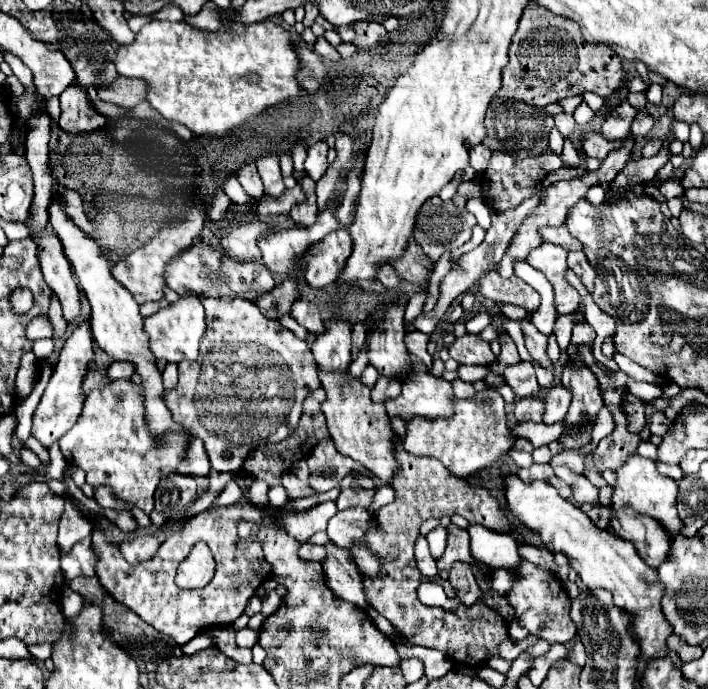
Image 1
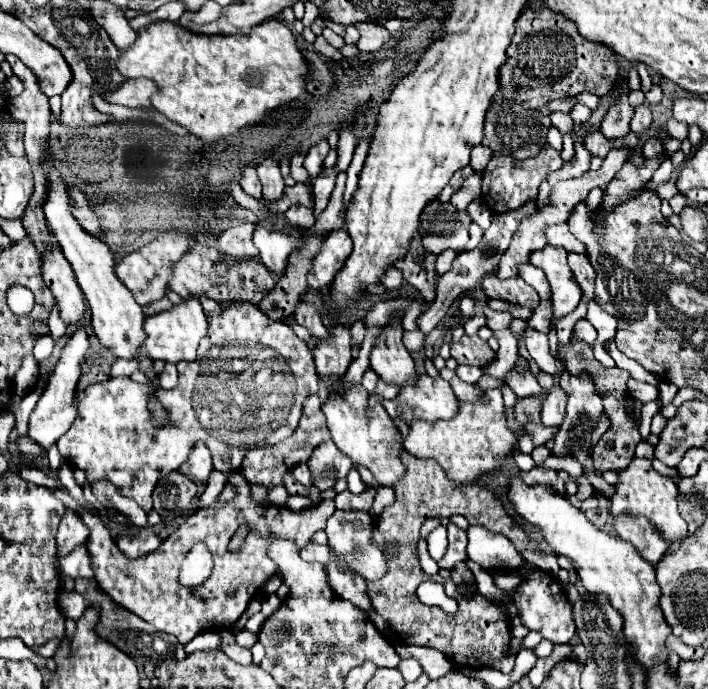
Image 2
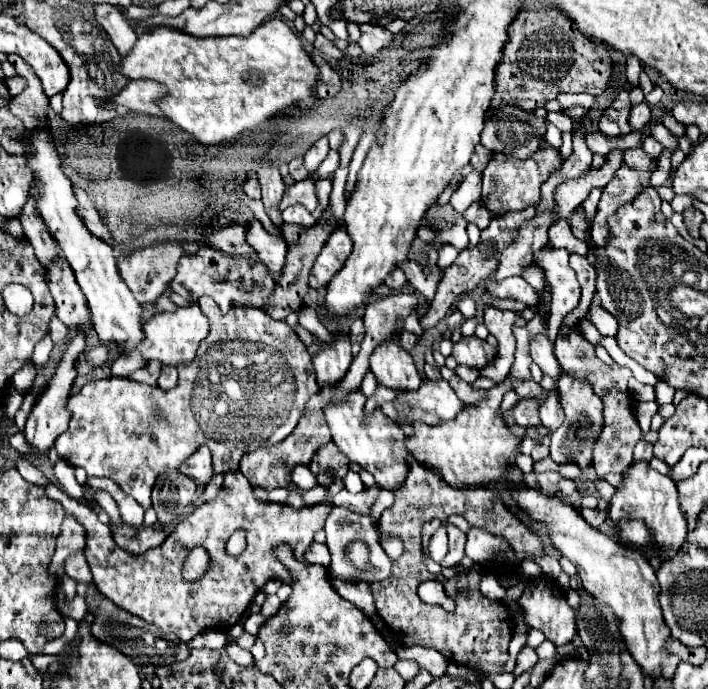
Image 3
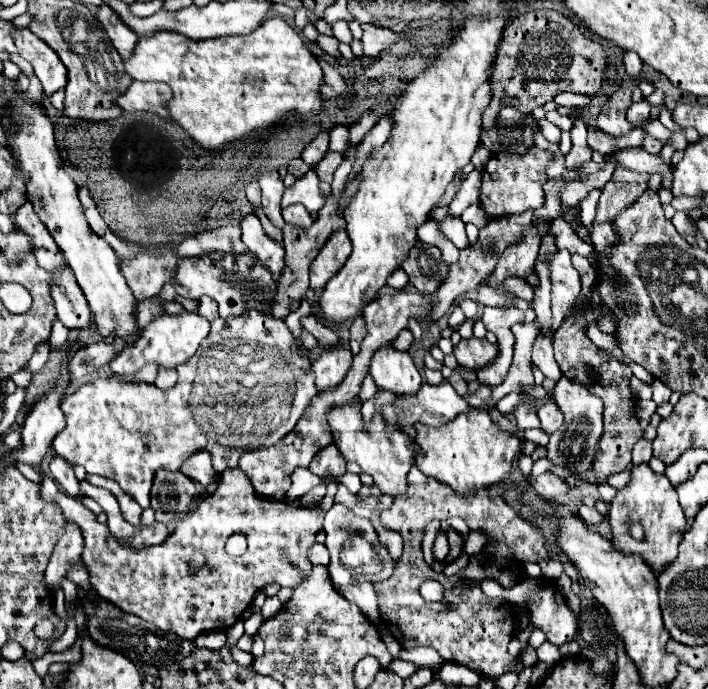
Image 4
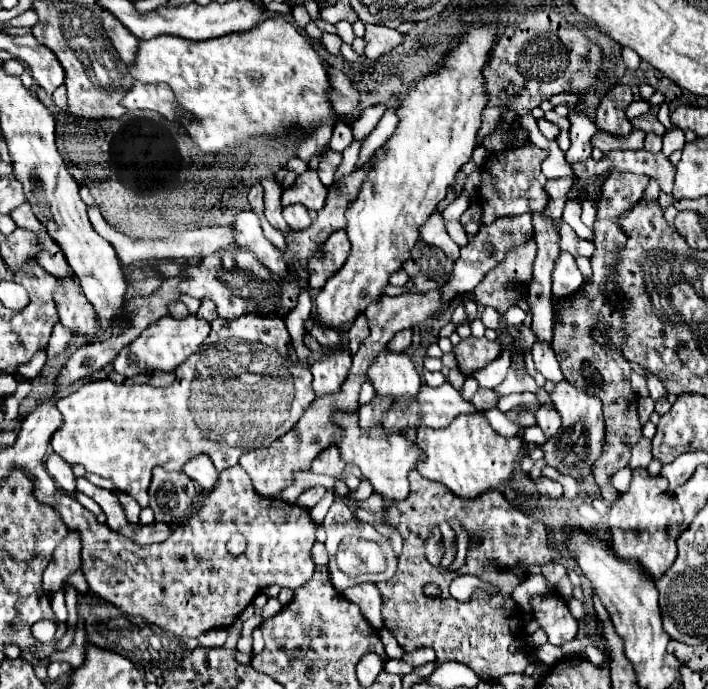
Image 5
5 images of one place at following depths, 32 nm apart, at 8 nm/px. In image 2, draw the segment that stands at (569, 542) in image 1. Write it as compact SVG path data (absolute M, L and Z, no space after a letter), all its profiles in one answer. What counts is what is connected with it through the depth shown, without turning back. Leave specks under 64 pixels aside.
M512 480L508 496L514 504L514 510L526 522L542 528L550 548L556 554L564 554L574 564L586 592L594 596L608 596L610 606L618 610L618 614L624 620L624 636L632 646L632 656L636 658L636 662L642 664L644 672L652 670L656 664L666 664L668 672L676 672L680 658L668 652L664 646L672 630L668 628L658 604L660 586L656 582L654 566L648 564L636 552L636 548L632 548L632 544L592 526L582 510L572 506L564 496L556 494L552 488L546 488L542 484L526 486L522 480Z

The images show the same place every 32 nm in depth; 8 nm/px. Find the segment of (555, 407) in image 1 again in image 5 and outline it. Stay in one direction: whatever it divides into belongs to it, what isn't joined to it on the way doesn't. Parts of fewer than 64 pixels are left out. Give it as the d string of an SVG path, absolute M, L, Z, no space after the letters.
M538 408L536 410L536 422L540 426L540 430L544 432L544 436L550 440L556 436L558 428L560 428L560 416L558 412L554 412L554 408Z

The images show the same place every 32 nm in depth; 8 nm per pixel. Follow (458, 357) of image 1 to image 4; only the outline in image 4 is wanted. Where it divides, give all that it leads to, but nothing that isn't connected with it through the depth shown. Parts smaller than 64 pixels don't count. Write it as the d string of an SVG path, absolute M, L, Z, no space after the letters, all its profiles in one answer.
M466 338L454 346L458 364L466 370L480 370L498 356L498 344L490 344L486 338Z

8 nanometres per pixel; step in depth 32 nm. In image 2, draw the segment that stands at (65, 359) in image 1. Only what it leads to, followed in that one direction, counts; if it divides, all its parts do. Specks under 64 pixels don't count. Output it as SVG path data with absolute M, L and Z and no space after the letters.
M84 328L76 330L74 336L68 338L66 346L62 348L62 356L60 362L56 364L54 374L48 380L48 386L44 388L42 398L38 400L34 412L30 414L30 422L28 422L28 438L34 440L42 450L48 450L72 424L76 410L72 408L72 400L76 398L76 382L80 378L80 362L88 356L88 334Z

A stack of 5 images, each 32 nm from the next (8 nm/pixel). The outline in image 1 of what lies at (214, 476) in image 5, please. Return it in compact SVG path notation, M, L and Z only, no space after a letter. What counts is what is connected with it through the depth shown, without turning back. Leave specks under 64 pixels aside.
M192 440L188 446L185 459L179 464L176 472L192 478L206 478L210 472L210 458L202 442Z

